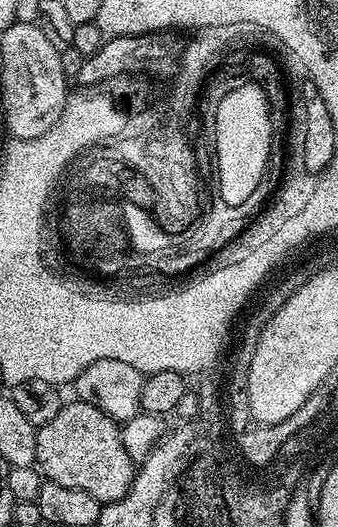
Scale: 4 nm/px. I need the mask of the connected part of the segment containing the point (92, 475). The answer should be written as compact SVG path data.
M63 402L60 413L37 432L36 467L49 482L81 489L104 505L120 501L130 492L136 465L124 449L121 426L108 413L100 413L96 405Z

